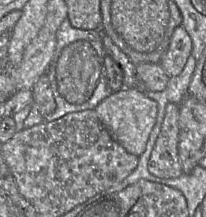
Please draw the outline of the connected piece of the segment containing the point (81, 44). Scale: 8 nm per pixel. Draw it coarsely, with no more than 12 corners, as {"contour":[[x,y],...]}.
{"contour":[[101,30],[56,33],[46,70],[56,109],[95,109],[113,93]]}

